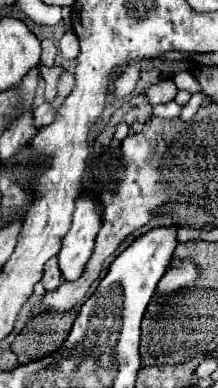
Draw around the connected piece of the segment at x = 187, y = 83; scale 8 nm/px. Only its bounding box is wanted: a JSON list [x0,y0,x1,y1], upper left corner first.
[173,71,199,93]

